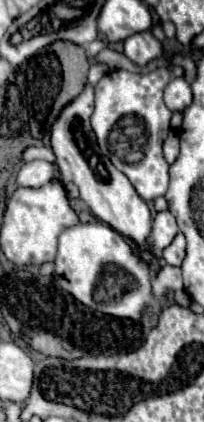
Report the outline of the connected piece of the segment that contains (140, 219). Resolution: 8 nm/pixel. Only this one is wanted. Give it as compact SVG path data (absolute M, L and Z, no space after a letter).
M86 84L84 92L78 94L64 110L60 112L60 118L52 124L50 130L50 146L56 156L56 164L62 176L62 182L72 182L80 190L80 198L90 206L92 214L112 226L116 232L132 238L138 242L138 246L146 244L146 238L150 234L152 226L152 214L148 204L136 194L130 180L112 166L112 162L102 154L96 136L90 126L94 106L94 90Z

